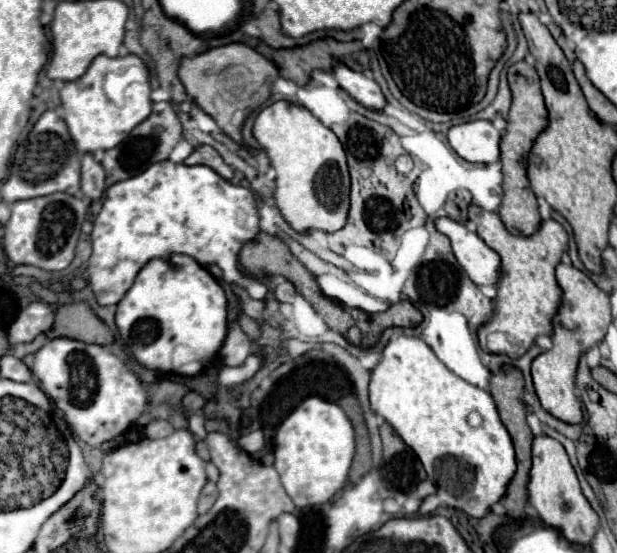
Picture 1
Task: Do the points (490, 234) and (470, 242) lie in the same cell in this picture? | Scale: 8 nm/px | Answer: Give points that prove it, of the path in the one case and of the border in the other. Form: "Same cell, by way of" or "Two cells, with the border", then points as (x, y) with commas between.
Two cells, with the border (474, 229), (479, 238), (491, 250), (499, 254), (500, 270), (499, 281), (496, 287)

